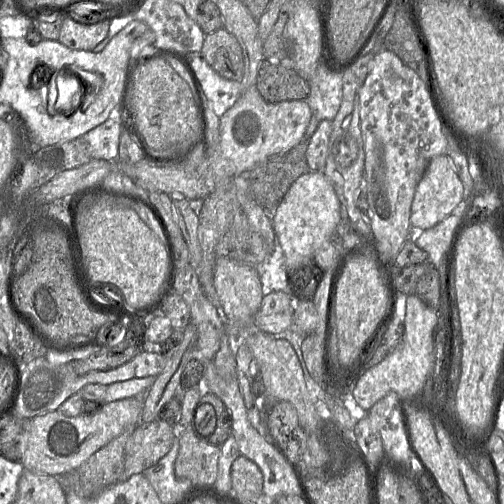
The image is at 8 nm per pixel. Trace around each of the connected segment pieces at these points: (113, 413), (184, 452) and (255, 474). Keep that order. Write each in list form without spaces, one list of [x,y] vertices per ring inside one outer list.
[[[134,396],[102,405],[96,412],[68,417],[58,410],[28,419],[18,441],[19,461],[35,473],[59,477],[76,470],[94,453],[141,422],[145,396]]]
[[[187,427],[178,429],[179,452],[174,463],[175,475],[192,482],[196,490],[214,486],[218,474],[220,447],[201,440]]]
[[[240,455],[231,468],[232,488],[237,500],[254,501],[263,494],[263,474],[250,459]]]

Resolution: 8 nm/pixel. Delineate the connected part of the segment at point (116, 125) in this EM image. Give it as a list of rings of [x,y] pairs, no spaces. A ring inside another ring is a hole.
[[[109,117],[104,123],[87,132],[84,136],[89,145],[91,159],[115,161],[122,127],[116,117]]]

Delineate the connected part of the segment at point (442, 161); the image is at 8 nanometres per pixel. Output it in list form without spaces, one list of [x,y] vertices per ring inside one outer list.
[[[447,155],[432,158],[418,183],[410,209],[410,224],[413,228],[427,230],[447,218],[464,200],[464,187],[453,161]]]

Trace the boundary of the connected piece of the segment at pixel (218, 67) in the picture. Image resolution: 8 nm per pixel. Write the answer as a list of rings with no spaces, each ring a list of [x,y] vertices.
[[[224,27],[205,35],[202,57],[222,77],[241,81],[244,76],[243,51],[237,38]]]

